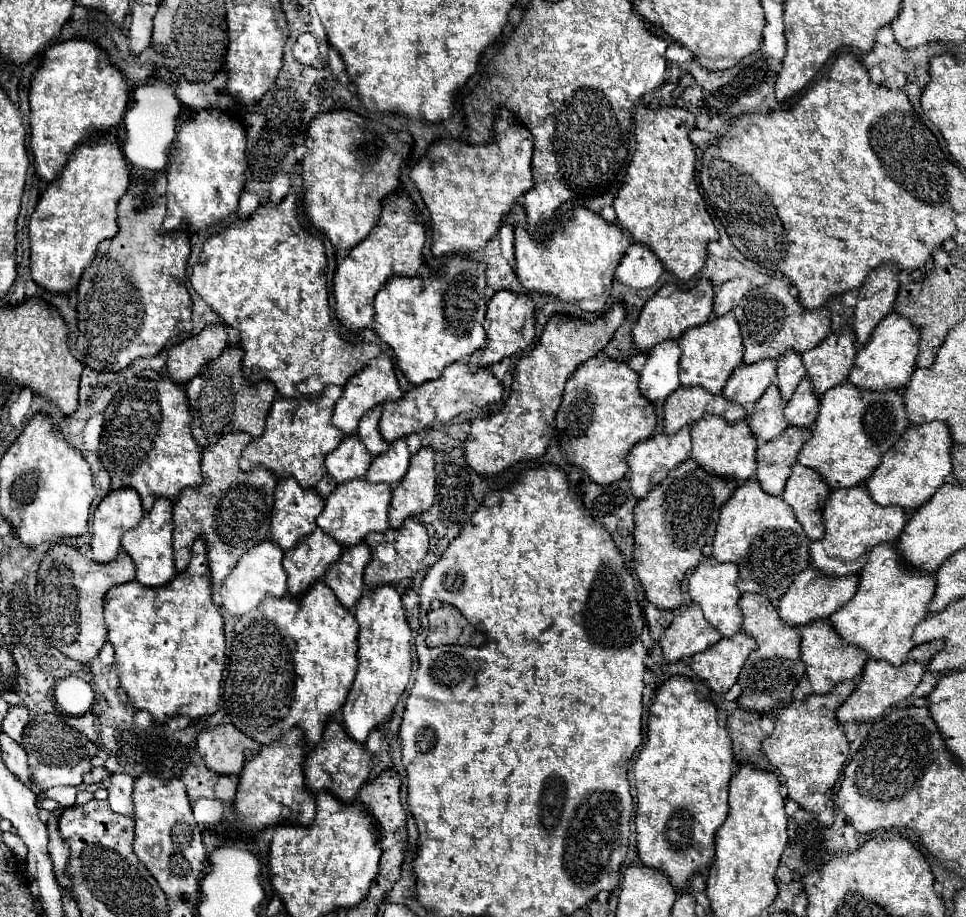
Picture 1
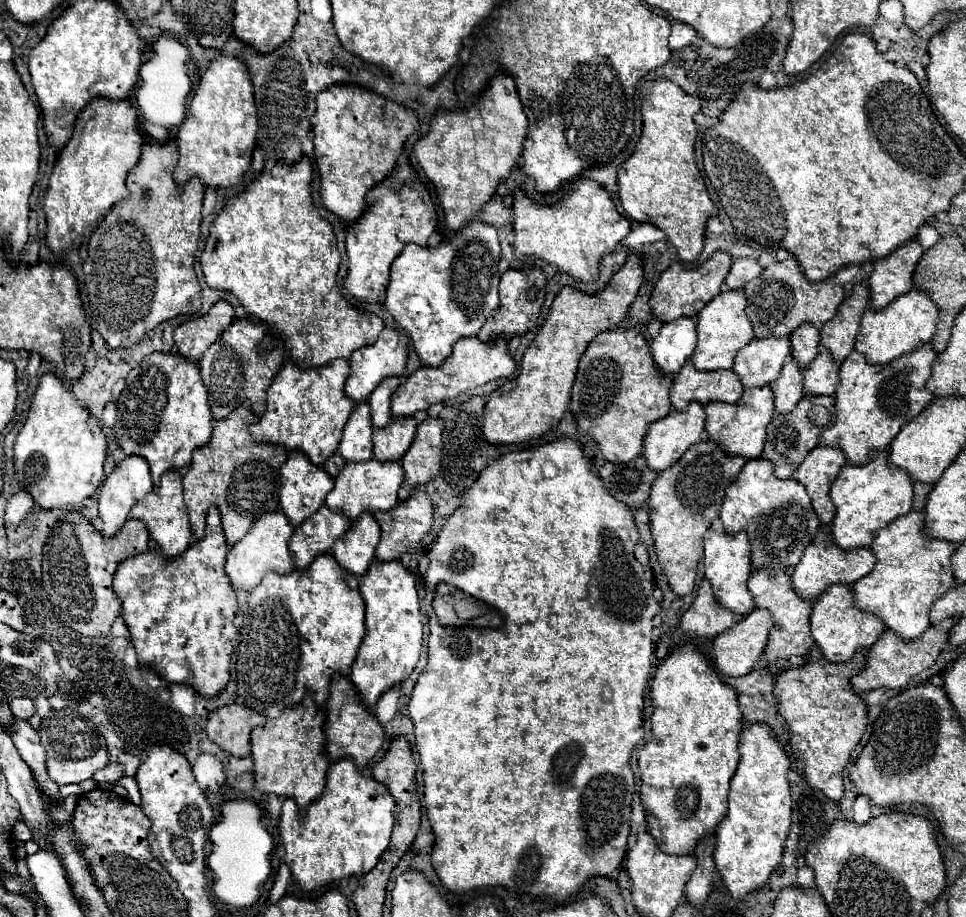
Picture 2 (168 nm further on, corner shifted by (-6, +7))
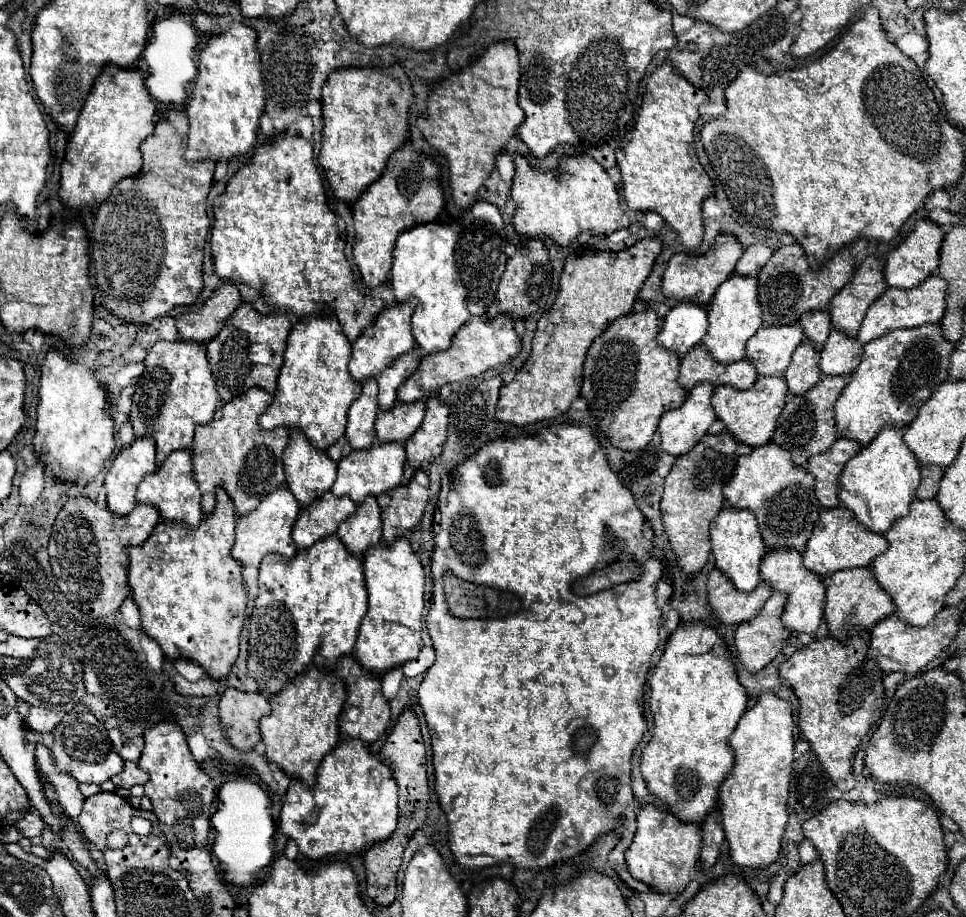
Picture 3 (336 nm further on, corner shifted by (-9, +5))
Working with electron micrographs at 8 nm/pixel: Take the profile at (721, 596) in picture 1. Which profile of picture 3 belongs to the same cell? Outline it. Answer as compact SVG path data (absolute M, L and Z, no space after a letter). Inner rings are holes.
M737 508L721 510L719 516L711 522L711 552L715 556L715 566L729 578L729 582L739 592L753 592L755 586L761 584L759 562L765 556L767 548L759 536L755 516Z

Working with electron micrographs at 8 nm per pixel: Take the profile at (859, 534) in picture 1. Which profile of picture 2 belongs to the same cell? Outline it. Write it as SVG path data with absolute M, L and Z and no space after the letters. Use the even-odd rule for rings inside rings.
M888 450L870 452L870 460L866 464L846 464L840 470L832 482L830 498L836 504L836 518L832 522L836 546L842 550L868 548L880 528L912 510L912 478L908 478L906 470L890 470Z

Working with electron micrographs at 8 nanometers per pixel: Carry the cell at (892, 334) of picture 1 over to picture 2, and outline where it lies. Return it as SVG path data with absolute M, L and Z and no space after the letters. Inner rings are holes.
M910 290L898 296L882 310L866 310L860 322L860 334L856 338L856 350L866 356L870 364L888 364L890 360L912 352L918 344L930 342L938 324L938 306L922 290Z

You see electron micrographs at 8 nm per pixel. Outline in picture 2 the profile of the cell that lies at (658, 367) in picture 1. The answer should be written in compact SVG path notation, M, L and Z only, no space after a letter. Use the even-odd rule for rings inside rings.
M680 318L680 322L664 322L658 336L652 338L650 350L656 366L664 374L676 374L690 360L696 346L696 322Z

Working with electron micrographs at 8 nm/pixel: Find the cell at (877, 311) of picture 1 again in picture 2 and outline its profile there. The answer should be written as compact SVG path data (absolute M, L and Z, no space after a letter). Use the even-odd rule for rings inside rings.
M916 236L886 258L874 262L874 270L870 274L870 306L874 310L888 306L888 302L912 290L912 274L920 256L922 246Z

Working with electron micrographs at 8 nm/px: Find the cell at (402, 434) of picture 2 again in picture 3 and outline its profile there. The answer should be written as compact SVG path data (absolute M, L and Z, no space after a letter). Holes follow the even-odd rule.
M395 404L391 410L379 412L375 420L377 442L407 442L421 426L423 416L425 404Z

